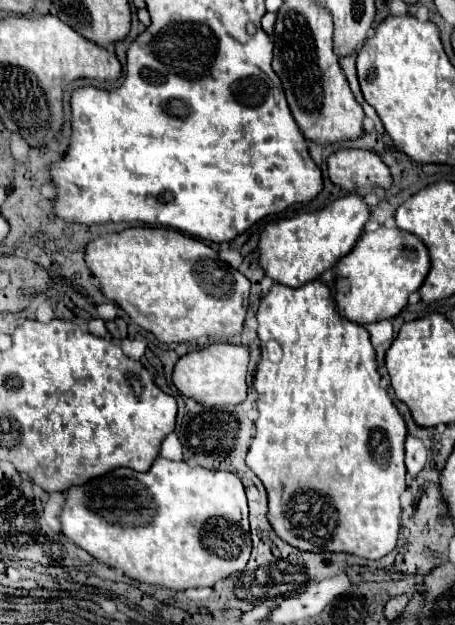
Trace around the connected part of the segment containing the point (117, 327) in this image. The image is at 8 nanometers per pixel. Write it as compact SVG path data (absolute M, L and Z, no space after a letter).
M115 318L111 322L105 322L105 326L115 340L121 340L121 338L127 336L127 322L123 318Z

